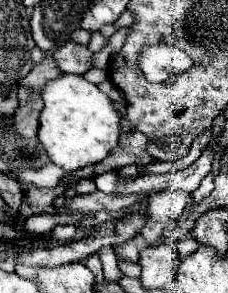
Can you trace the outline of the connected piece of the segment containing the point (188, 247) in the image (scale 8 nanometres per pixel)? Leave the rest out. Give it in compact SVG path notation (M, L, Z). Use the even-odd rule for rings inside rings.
M191 232L186 235L186 238L177 244L179 258L183 259L185 256L193 253L199 247L198 243L192 236Z

